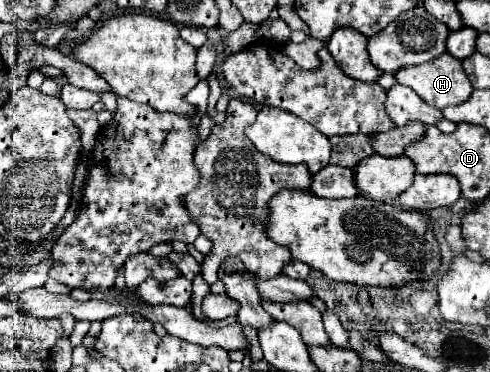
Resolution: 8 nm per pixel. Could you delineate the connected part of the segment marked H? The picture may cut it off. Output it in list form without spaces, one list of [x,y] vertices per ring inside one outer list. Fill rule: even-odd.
[[[442,53],[440,57],[426,61],[422,65],[416,67],[406,67],[400,69],[398,73],[394,73],[396,81],[400,85],[408,85],[412,87],[428,105],[436,107],[436,109],[446,109],[450,105],[460,105],[462,101],[466,101],[470,97],[470,93],[474,91],[470,85],[470,79],[466,77],[466,73],[462,73],[462,63],[456,57],[450,57],[448,53]]]

